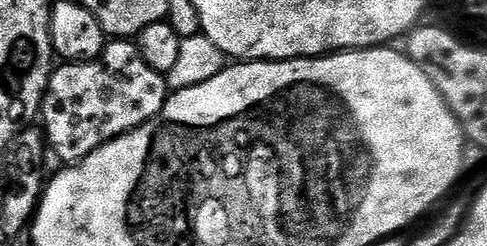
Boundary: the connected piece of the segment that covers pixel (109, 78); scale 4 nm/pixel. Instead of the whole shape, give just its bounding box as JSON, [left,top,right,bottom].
[38,38,169,166]

